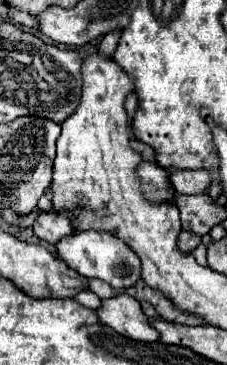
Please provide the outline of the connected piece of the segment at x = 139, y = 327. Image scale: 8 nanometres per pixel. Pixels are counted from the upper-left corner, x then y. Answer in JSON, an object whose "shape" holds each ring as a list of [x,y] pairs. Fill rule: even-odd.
{"shape":[[[128,294],[102,300],[98,318],[102,320],[102,324],[114,328],[118,334],[136,342],[156,342],[160,338],[158,330],[140,310],[138,300]]]}

